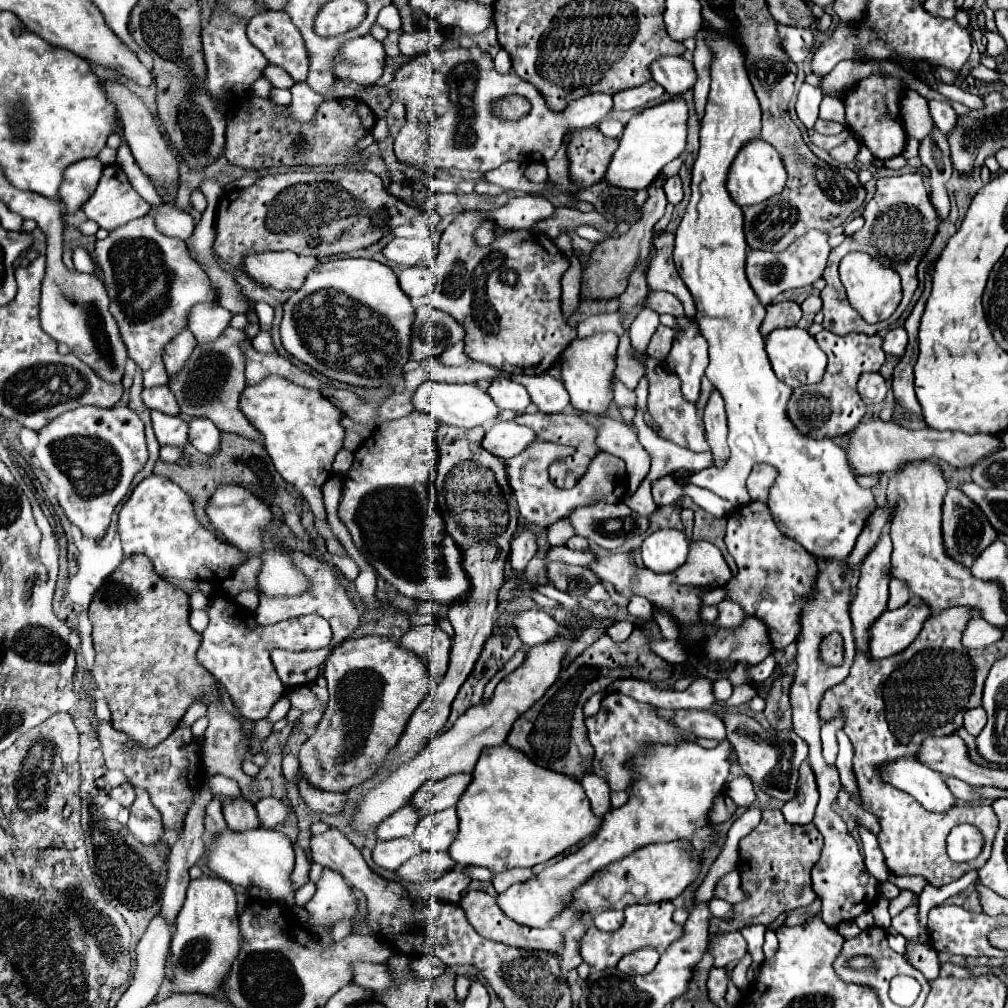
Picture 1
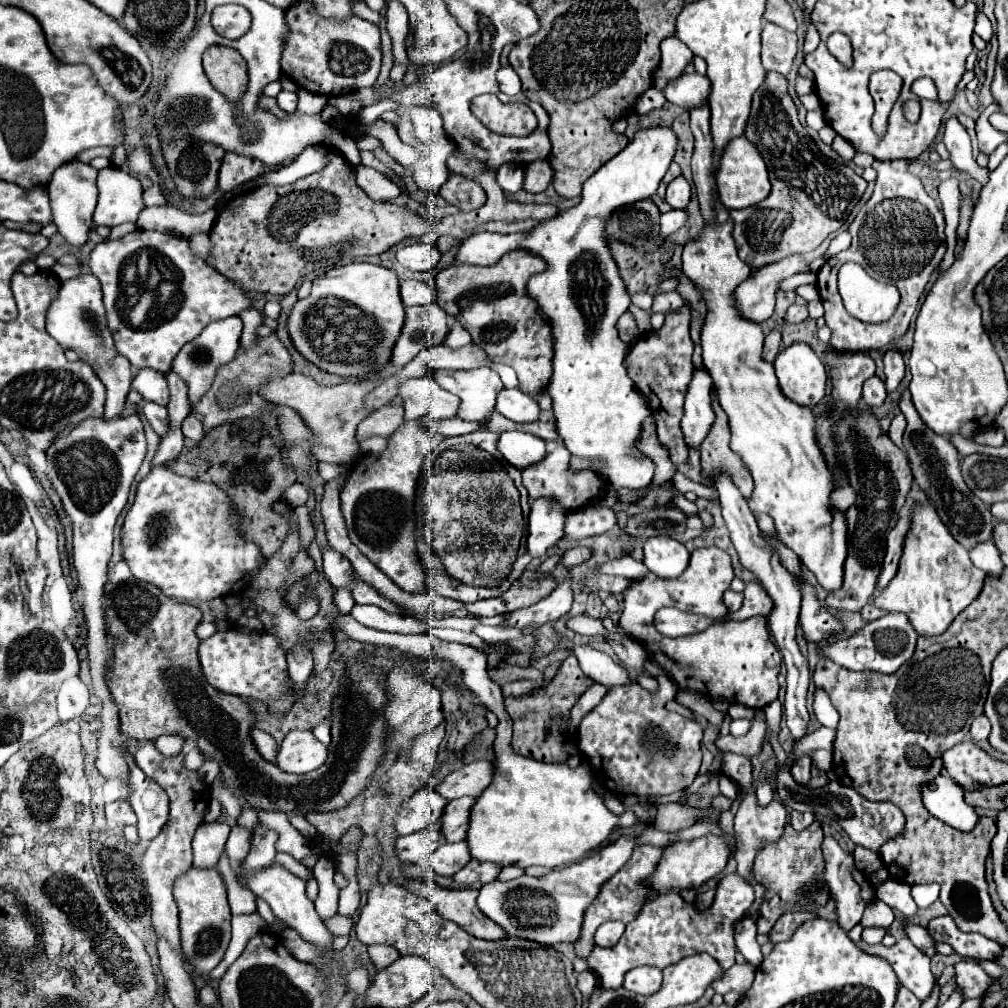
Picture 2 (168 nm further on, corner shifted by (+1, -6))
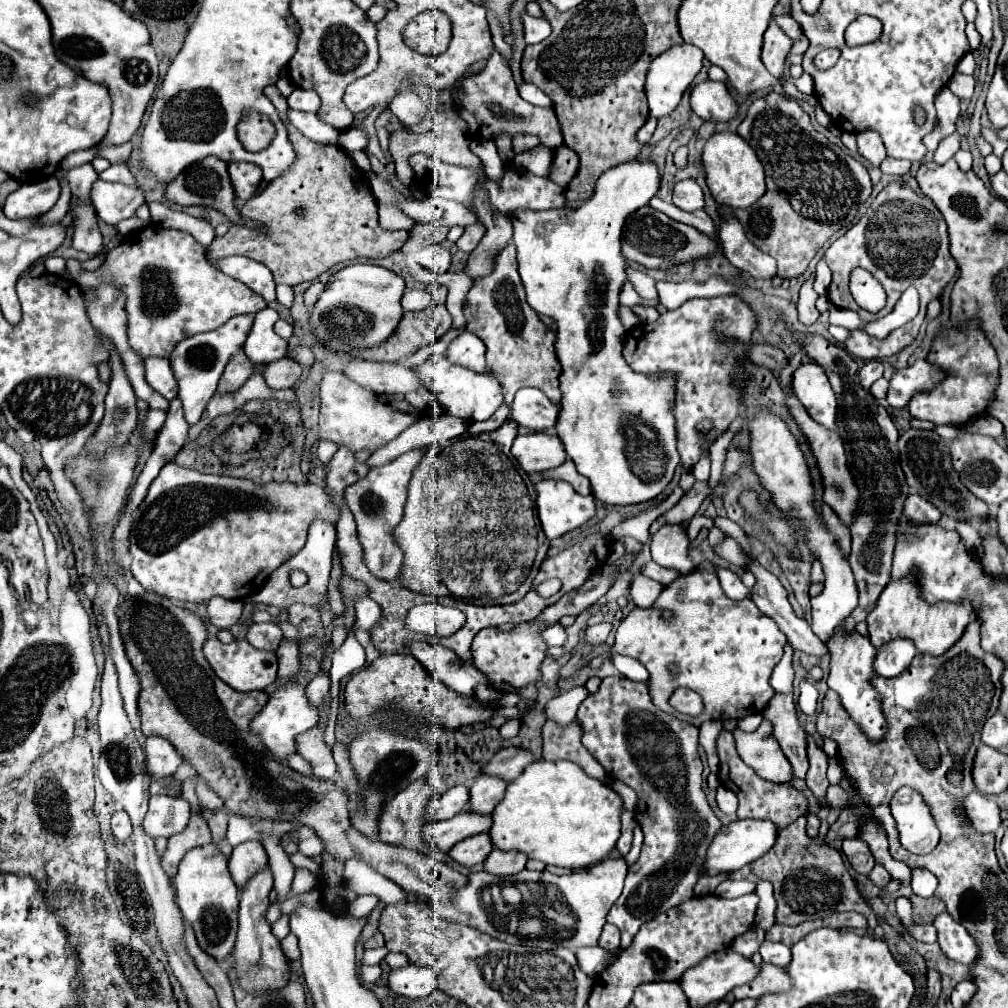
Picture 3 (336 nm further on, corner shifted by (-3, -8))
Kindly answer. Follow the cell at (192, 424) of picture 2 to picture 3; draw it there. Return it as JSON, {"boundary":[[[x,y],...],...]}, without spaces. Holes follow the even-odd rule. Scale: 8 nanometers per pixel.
{"boundary":[[[248,314],[234,316],[226,324],[222,324],[220,328],[216,328],[214,332],[206,332],[206,334],[198,334],[198,336],[186,338],[182,344],[178,344],[176,352],[172,352],[170,362],[172,362],[172,370],[174,370],[176,382],[180,386],[178,398],[184,404],[184,418],[186,418],[186,422],[190,426],[194,426],[200,420],[200,416],[202,416],[208,400],[216,392],[218,380],[220,380],[226,364],[240,350],[240,346],[244,346],[246,338],[250,334],[252,322],[254,322],[254,318],[248,316]]]}

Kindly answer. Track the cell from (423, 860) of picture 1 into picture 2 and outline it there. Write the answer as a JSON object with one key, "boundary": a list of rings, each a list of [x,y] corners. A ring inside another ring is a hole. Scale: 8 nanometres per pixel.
{"boundary":[[[460,840],[456,844],[442,844],[430,858],[430,868],[440,874],[440,876],[452,876],[456,874],[460,868],[464,868],[468,862],[472,860],[470,852],[468,852],[468,842]]]}

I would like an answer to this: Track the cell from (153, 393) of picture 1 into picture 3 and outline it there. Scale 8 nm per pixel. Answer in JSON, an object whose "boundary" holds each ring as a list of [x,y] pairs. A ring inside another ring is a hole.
{"boundary":[[[148,358],[144,362],[144,366],[146,366],[146,382],[158,394],[162,394],[166,400],[172,400],[178,394],[178,386],[176,386],[176,378],[174,378],[172,368],[170,368],[170,360]]]}

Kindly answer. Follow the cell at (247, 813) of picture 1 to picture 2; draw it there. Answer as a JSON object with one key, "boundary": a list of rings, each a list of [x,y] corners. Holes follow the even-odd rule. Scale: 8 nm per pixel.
{"boundary":[[[242,826],[232,828],[230,838],[226,842],[226,856],[230,858],[232,864],[240,864],[244,856],[248,856],[250,842],[252,842],[252,834],[248,830],[244,830]]]}

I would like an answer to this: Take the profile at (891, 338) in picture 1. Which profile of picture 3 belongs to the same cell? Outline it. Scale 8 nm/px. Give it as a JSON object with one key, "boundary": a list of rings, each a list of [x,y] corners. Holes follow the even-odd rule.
{"boundary":[[[916,360],[912,366],[896,370],[892,374],[886,400],[892,408],[902,408],[910,402],[916,390],[924,390],[924,386],[932,386],[932,382],[938,382],[940,378],[942,378],[940,370],[928,366],[926,360]]]}

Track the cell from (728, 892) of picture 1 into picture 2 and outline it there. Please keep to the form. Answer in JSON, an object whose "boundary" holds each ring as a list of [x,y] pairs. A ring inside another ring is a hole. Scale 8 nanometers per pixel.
{"boundary":[[[728,874],[720,880],[714,904],[706,910],[684,902],[678,892],[658,894],[654,900],[648,900],[636,920],[626,926],[626,932],[614,948],[594,946],[592,954],[588,956],[590,970],[600,978],[602,988],[608,990],[620,988],[624,982],[624,974],[636,966],[656,966],[662,970],[696,952],[708,952],[720,962],[724,970],[728,970],[734,964],[736,954],[734,924],[748,914],[752,902],[752,886],[746,884],[738,874]]]}

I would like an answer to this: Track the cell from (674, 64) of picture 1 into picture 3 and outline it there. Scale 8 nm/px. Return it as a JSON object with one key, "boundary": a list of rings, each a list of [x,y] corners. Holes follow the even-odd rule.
{"boundary":[[[704,80],[690,92],[690,106],[696,116],[710,122],[728,122],[736,116],[738,104],[724,82]]]}

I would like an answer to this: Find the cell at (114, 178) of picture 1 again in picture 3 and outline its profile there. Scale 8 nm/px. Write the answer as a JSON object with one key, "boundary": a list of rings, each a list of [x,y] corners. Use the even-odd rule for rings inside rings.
{"boundary":[[[96,180],[92,186],[92,204],[96,214],[106,224],[118,224],[120,220],[132,218],[144,204],[144,190],[132,188],[120,182]]]}

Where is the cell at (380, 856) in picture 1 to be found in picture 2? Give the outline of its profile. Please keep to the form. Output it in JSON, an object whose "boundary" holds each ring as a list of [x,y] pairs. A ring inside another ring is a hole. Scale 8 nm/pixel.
{"boundary":[[[432,824],[426,830],[418,830],[416,834],[400,836],[396,840],[396,854],[404,862],[418,862],[428,858],[440,844],[444,842],[440,824]]]}

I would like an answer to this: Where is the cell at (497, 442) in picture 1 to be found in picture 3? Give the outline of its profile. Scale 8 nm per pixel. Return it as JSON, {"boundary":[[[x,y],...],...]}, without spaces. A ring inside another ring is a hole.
{"boundary":[[[542,432],[516,436],[512,444],[512,456],[518,460],[524,472],[546,472],[566,460],[560,438]]]}

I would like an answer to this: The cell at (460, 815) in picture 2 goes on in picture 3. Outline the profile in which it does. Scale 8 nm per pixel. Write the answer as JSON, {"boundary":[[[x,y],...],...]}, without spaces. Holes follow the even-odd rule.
{"boundary":[[[478,776],[474,786],[470,788],[470,800],[466,804],[468,812],[476,814],[490,814],[504,796],[506,782],[500,782],[500,778],[488,778],[488,776]]]}

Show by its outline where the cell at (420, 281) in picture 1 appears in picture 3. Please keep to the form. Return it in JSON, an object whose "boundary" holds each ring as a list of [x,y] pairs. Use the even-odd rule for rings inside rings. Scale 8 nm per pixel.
{"boundary":[[[406,290],[402,296],[402,308],[404,310],[424,310],[432,304],[432,294],[428,290]]]}

